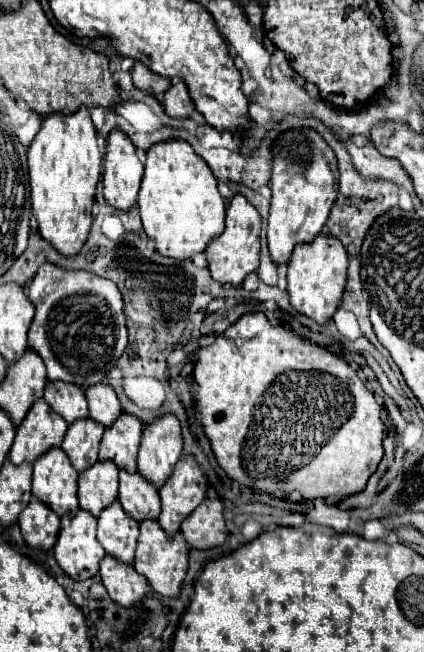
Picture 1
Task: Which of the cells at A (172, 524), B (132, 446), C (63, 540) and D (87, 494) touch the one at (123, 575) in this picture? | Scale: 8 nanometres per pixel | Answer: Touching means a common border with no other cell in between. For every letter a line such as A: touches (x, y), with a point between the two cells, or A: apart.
A: apart
B: apart
C: touches (99, 564)
D: apart

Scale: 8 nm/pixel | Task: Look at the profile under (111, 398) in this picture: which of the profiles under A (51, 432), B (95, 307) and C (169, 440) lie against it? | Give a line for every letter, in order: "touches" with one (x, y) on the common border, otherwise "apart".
A: apart
B: touches (94, 384)
C: apart

